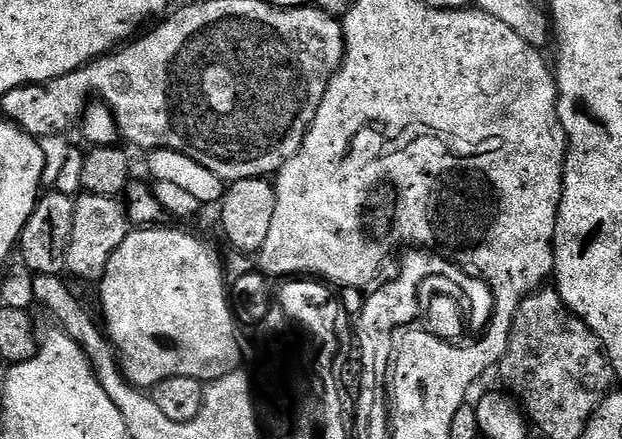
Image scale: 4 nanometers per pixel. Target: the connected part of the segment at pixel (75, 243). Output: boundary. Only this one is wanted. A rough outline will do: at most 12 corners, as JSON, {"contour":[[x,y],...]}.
{"contour":[[114,196],[75,200],[67,272],[102,280],[125,242]]}

